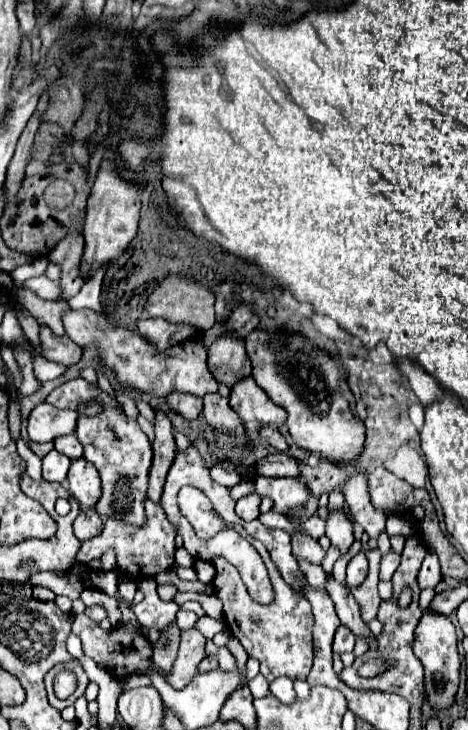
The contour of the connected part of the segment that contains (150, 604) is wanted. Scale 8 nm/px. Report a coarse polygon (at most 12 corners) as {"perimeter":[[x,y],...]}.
{"perimeter":[[153,579],[141,581],[145,599],[133,605],[143,627],[165,631],[179,605],[157,595]]}

